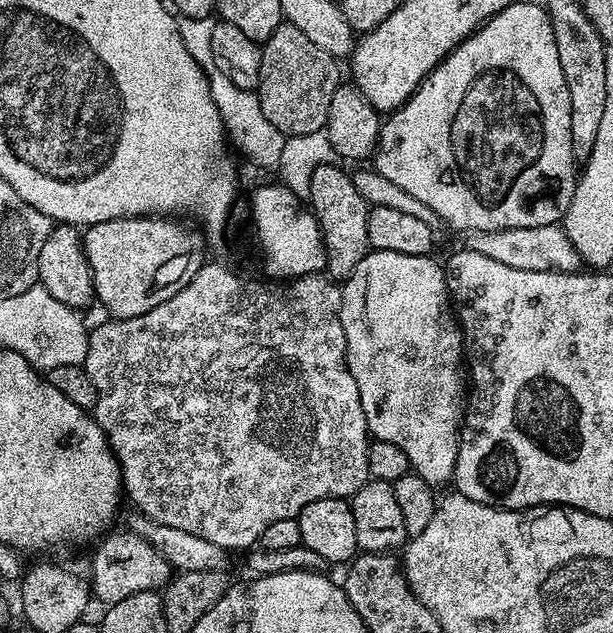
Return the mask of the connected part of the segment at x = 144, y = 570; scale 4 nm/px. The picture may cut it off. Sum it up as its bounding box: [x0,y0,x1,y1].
[88,531,172,607]

